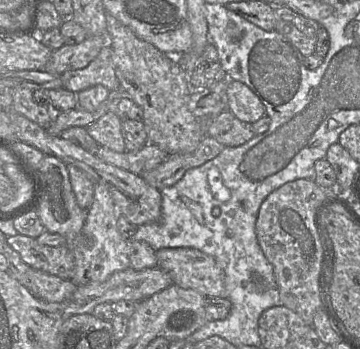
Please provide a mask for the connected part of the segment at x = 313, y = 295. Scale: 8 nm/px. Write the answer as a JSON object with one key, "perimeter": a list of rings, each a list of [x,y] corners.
{"perimeter":[[[297,179],[288,182],[270,193],[262,202],[255,225],[258,243],[274,269],[281,306],[285,306],[297,313],[310,325],[312,325],[315,313],[320,308],[324,308],[323,291],[320,291],[323,247],[321,238],[315,228],[315,219],[318,211],[330,199],[328,191],[318,186],[313,180]]]}

